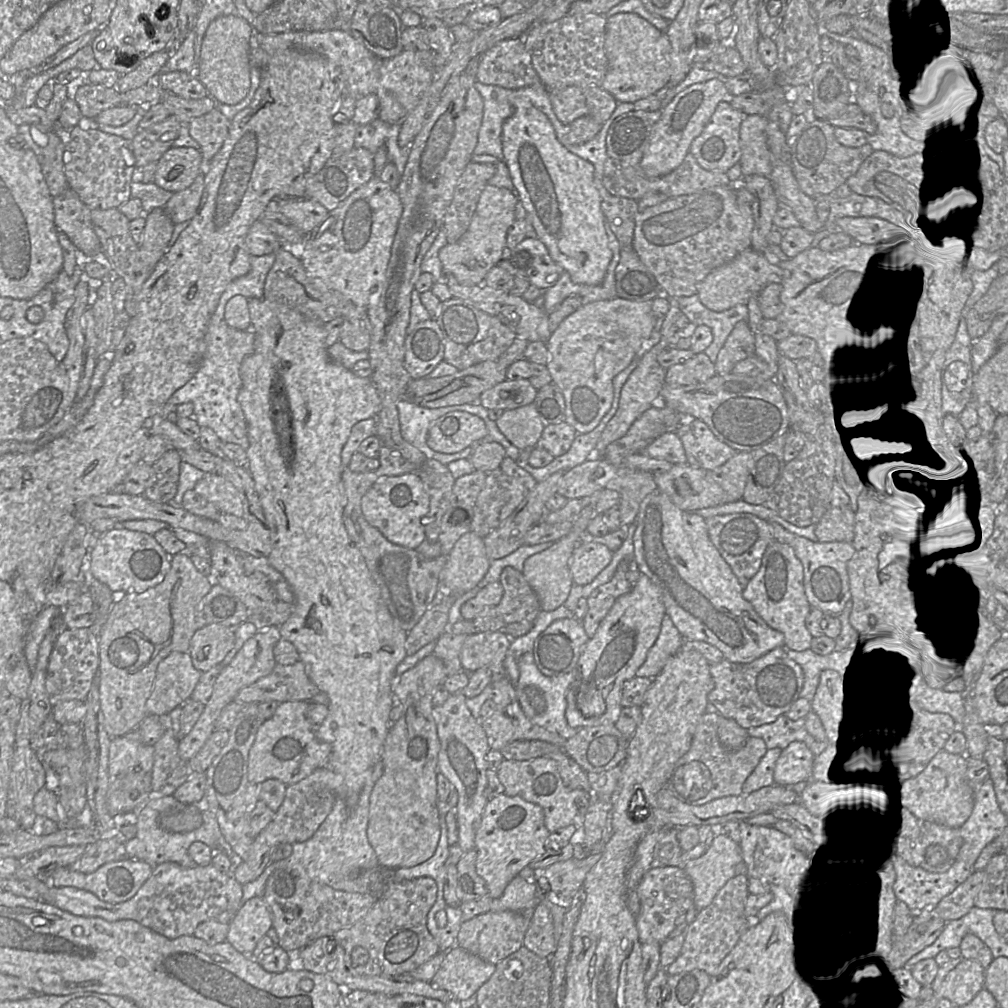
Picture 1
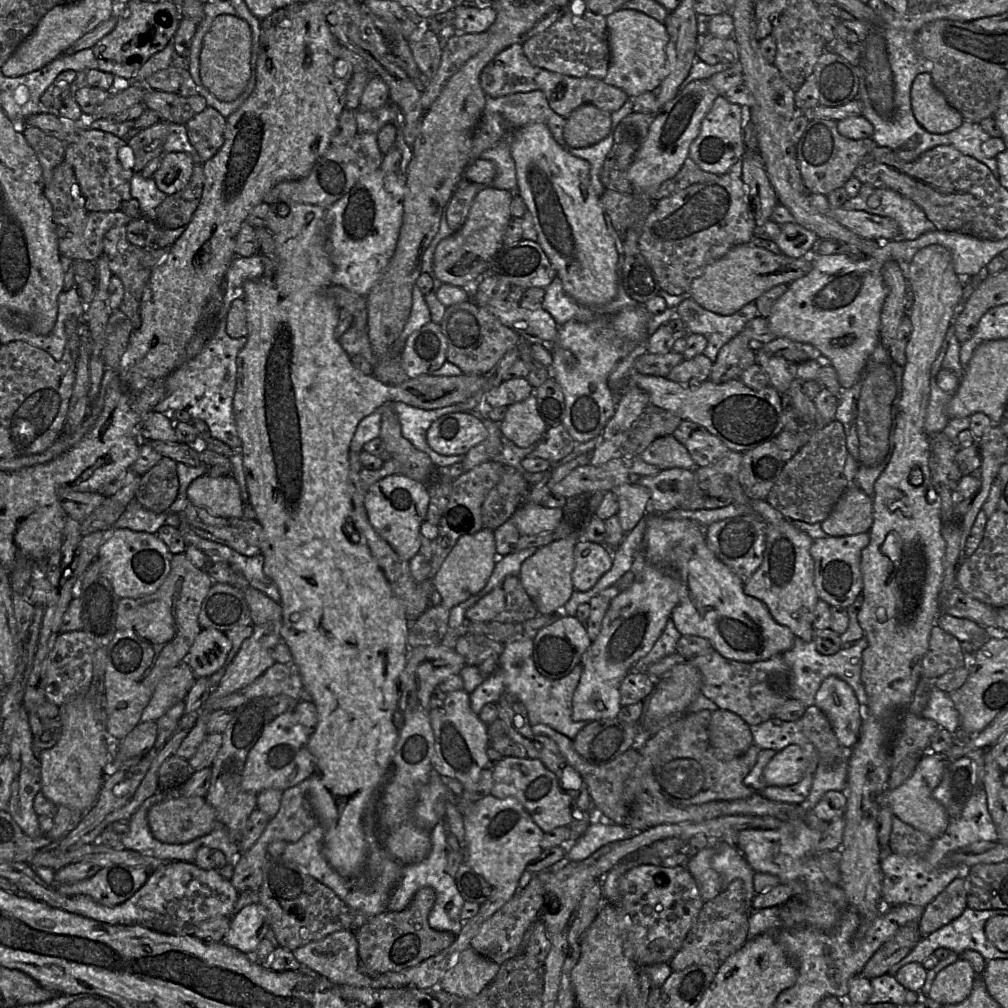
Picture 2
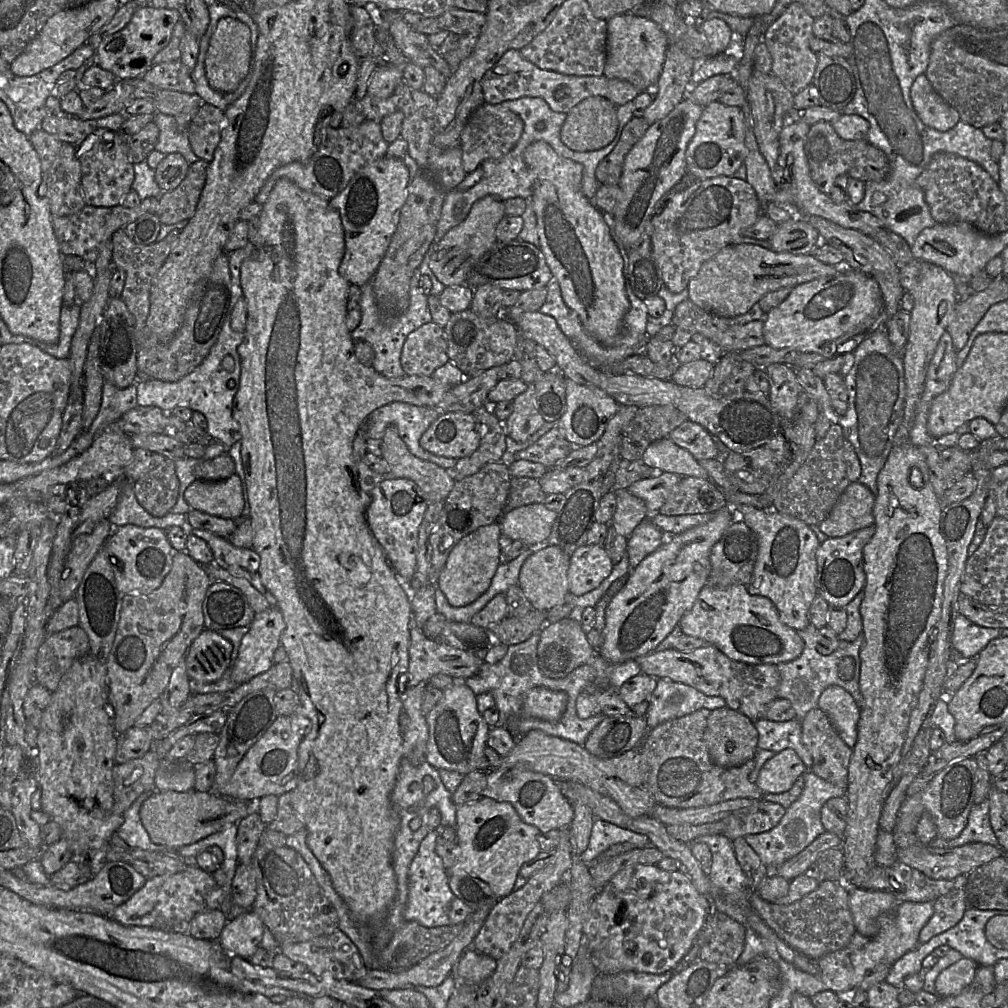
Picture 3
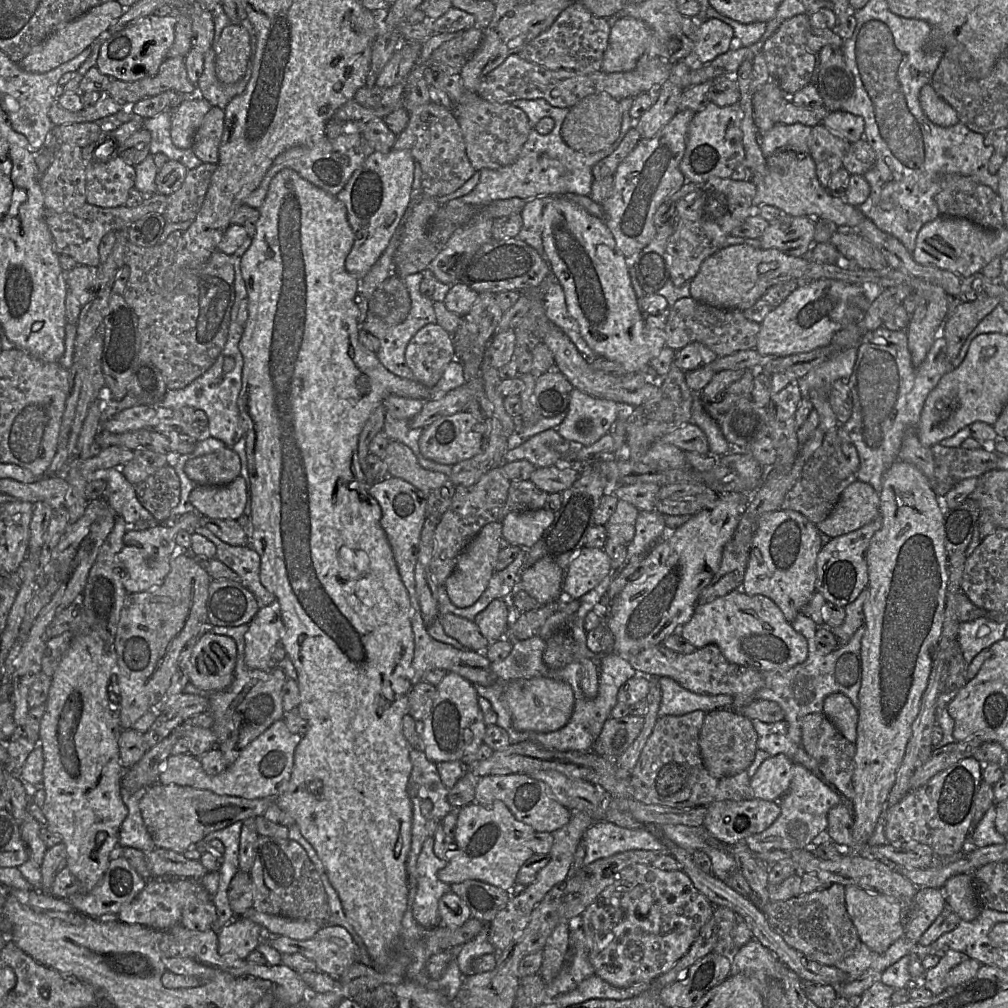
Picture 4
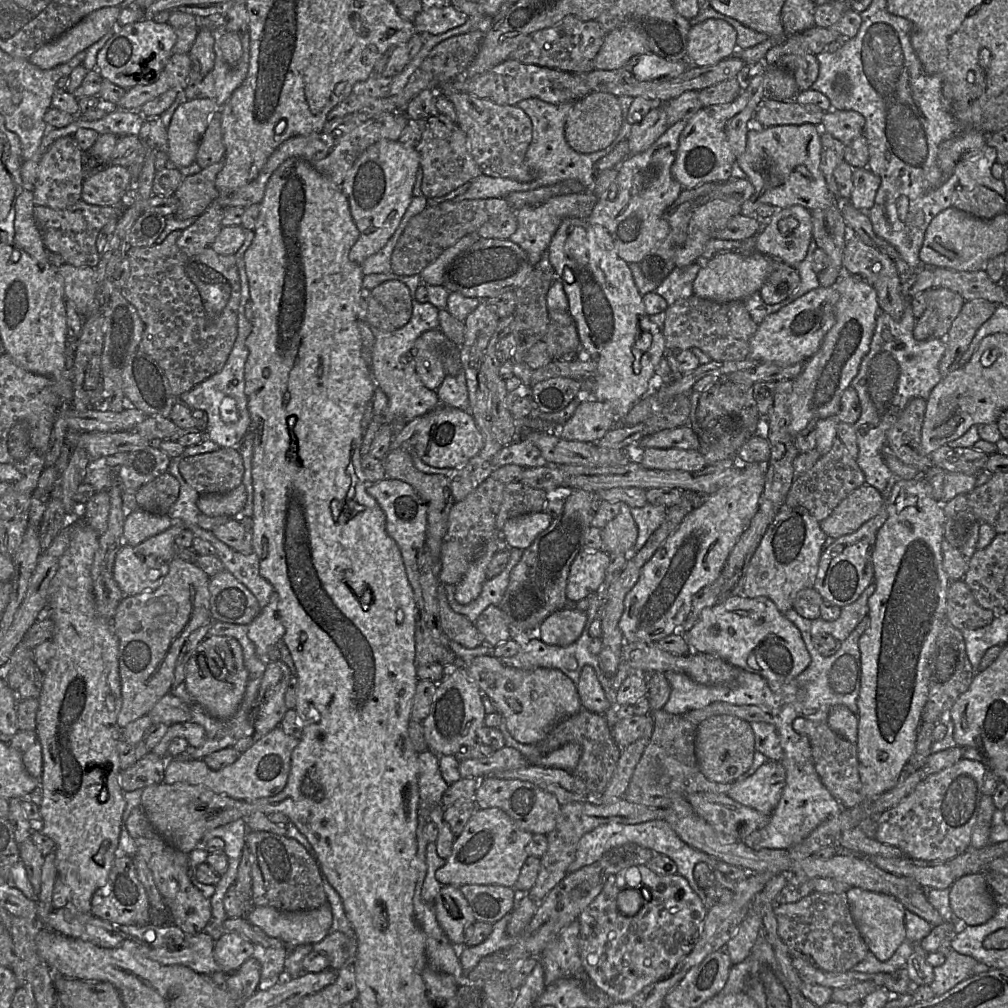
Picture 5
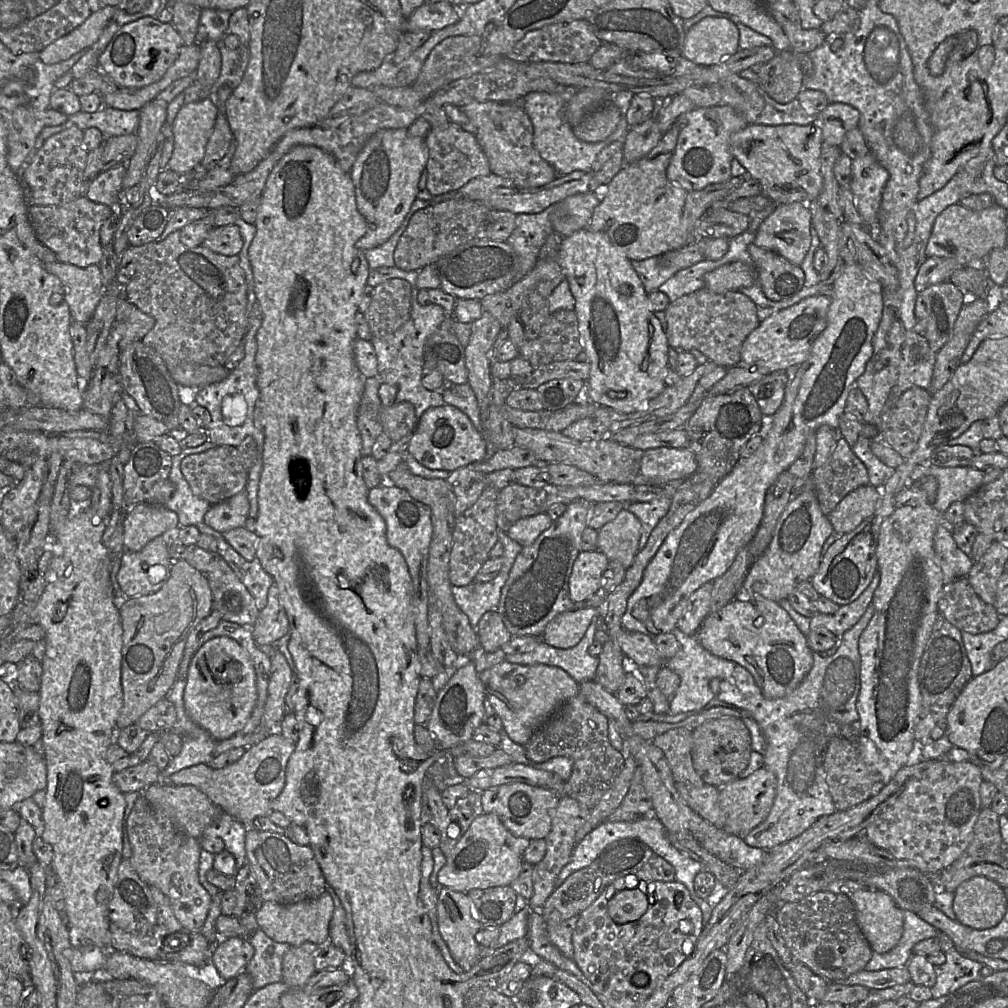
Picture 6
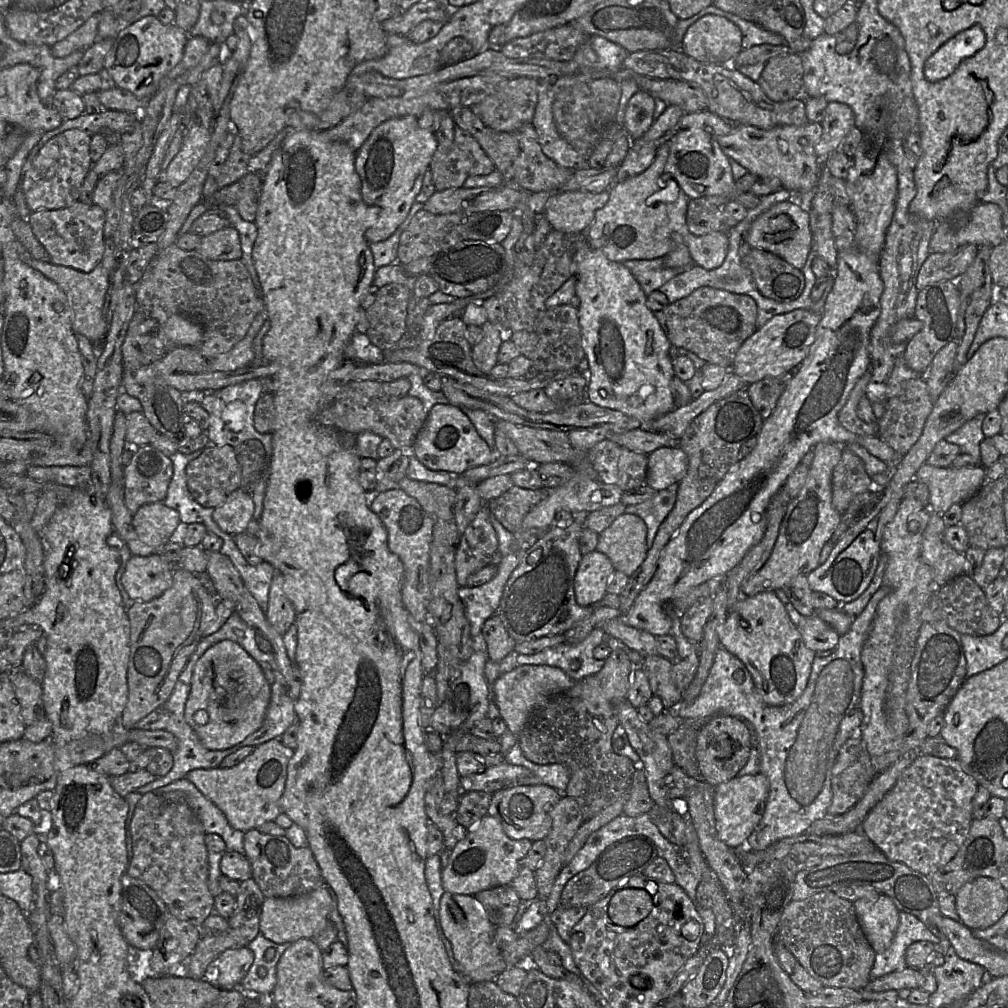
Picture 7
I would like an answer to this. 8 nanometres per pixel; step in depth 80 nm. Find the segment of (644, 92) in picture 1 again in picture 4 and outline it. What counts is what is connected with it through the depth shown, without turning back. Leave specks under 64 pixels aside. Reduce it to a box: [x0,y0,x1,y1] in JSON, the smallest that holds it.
[601,18,659,71]

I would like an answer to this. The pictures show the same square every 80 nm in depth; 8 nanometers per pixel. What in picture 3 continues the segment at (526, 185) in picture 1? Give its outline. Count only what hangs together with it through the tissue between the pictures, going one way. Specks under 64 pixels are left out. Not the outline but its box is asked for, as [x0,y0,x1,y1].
[523,140,630,347]

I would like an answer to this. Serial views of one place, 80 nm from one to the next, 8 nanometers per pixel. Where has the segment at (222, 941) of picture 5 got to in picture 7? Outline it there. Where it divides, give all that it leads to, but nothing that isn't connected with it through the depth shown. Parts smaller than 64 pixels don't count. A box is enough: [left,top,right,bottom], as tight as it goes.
[208,947,254,989]

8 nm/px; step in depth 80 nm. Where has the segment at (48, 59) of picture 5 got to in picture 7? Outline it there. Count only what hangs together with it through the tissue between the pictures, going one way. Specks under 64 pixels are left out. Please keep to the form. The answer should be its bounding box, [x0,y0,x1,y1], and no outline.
[50,13,100,58]

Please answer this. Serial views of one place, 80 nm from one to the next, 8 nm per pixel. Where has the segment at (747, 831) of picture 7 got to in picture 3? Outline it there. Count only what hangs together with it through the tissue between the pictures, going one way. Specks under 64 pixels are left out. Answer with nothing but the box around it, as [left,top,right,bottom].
[756,749,805,794]

